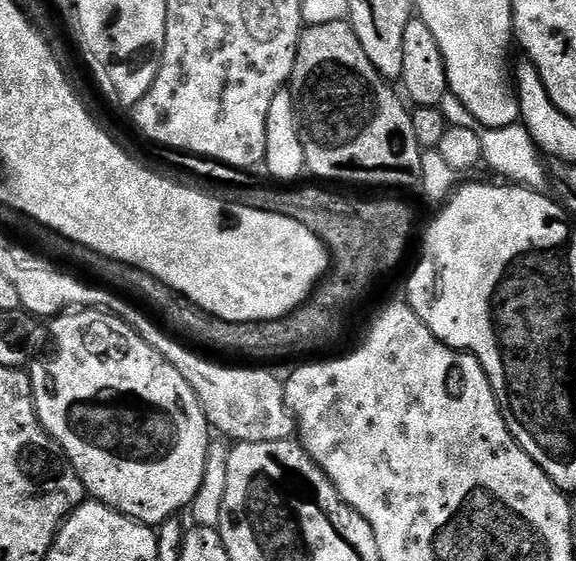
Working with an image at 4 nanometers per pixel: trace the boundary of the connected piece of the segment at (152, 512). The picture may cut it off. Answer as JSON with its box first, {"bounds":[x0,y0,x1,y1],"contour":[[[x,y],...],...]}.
{"bounds":[30,307,210,527],"contour":[[[91,307],[81,308],[79,311],[65,311],[51,318],[52,337],[56,340],[56,357],[49,361],[40,361],[30,369],[32,378],[32,398],[36,404],[36,414],[42,427],[54,440],[59,443],[60,450],[68,457],[68,462],[74,467],[78,479],[82,479],[84,492],[93,501],[100,501],[112,509],[117,509],[122,515],[141,521],[144,525],[159,527],[171,522],[175,513],[184,513],[189,508],[192,500],[198,495],[202,487],[203,477],[206,475],[207,447],[210,442],[210,426],[206,415],[200,406],[198,395],[182,379],[182,375],[167,361],[142,335],[135,333],[121,317],[102,309]]]}

